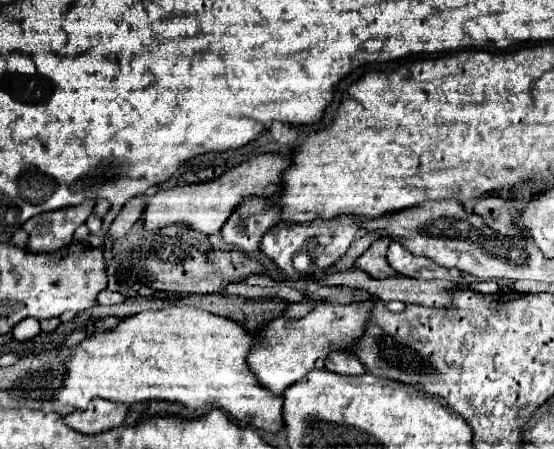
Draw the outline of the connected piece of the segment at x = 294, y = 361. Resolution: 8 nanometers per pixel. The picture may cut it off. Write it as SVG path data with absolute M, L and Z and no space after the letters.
M352 302L346 306L338 304L318 304L304 318L286 318L280 316L272 320L262 334L256 338L248 364L260 384L274 392L282 394L290 384L302 380L312 370L324 370L324 360L330 352L350 352L354 344L364 336L368 318L372 314L372 302Z

